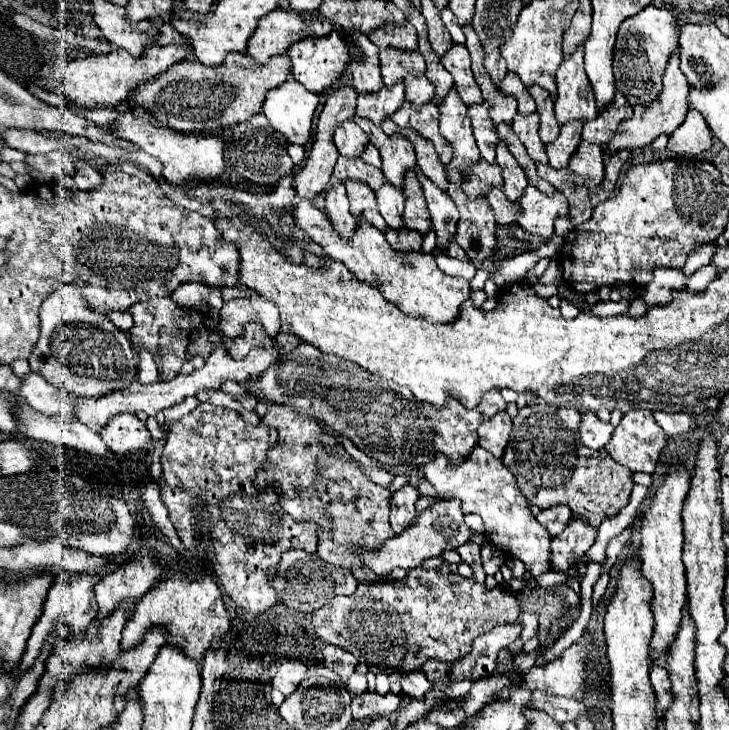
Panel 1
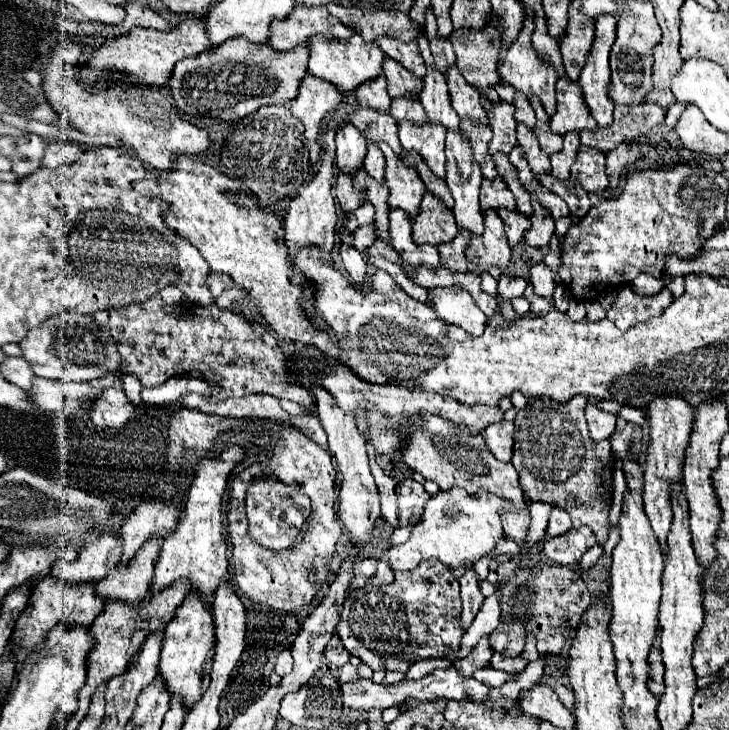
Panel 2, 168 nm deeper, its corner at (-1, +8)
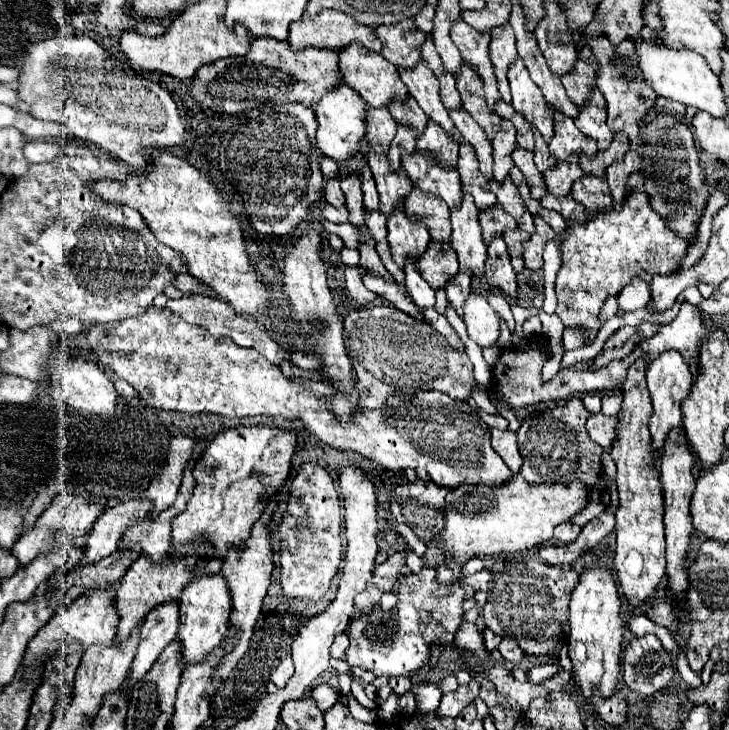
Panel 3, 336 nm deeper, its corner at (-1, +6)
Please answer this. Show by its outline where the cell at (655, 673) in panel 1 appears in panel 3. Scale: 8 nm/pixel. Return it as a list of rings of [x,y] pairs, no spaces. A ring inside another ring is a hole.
[[[656,635],[634,637],[624,647],[622,665],[624,683],[644,697],[664,689],[676,671],[672,655],[664,651]]]

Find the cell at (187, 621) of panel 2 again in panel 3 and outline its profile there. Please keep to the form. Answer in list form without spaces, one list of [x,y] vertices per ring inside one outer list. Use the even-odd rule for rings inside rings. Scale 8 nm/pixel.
[[[204,575],[194,579],[184,587],[180,595],[180,629],[178,639],[182,643],[182,655],[186,663],[198,663],[218,647],[224,639],[224,631],[228,631],[228,615],[232,613],[232,597],[228,595],[228,585],[224,583],[224,575]]]

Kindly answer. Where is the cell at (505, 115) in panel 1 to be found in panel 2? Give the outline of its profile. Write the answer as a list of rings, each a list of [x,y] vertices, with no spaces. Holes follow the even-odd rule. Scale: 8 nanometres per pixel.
[[[482,95],[482,107],[486,109],[486,115],[490,119],[490,127],[492,127],[492,141],[490,141],[490,149],[494,153],[502,151],[502,153],[510,153],[510,149],[516,145],[516,119],[512,117],[514,109],[512,105],[500,101],[500,103],[492,103],[488,97]]]

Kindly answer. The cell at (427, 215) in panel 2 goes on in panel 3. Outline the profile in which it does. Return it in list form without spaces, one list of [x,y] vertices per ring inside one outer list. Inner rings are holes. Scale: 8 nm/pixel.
[[[428,243],[426,253],[418,257],[418,271],[434,291],[446,287],[458,273],[458,259],[450,243]]]

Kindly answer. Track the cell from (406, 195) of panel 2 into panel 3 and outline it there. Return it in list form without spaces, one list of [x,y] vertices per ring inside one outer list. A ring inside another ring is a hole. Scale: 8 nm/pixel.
[[[398,203],[396,211],[392,211],[388,219],[388,243],[394,257],[394,263],[404,269],[404,259],[412,255],[412,259],[418,259],[428,247],[430,235],[422,221],[408,219],[404,205]]]

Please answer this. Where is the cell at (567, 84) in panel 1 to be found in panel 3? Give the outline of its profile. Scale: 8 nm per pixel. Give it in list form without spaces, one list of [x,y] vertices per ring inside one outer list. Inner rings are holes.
[[[558,111],[554,113],[554,129],[556,129],[556,133],[550,141],[550,151],[558,161],[568,159],[570,155],[580,155],[580,153],[588,155],[590,159],[596,157],[596,153],[598,153],[596,141],[592,141],[584,133],[580,133],[578,127],[574,125],[574,121]]]

